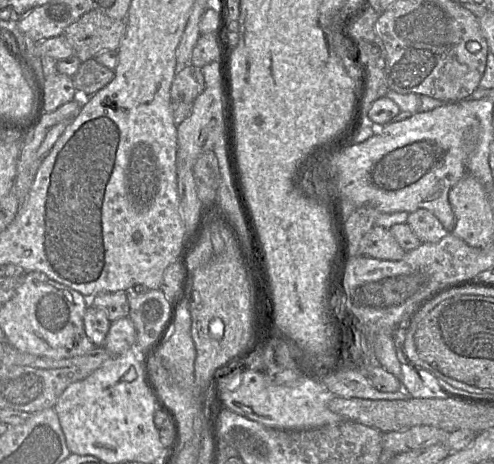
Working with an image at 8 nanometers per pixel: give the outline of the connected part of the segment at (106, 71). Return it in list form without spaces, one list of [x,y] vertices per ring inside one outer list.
[[[91,58],[81,63],[72,78],[80,97],[89,98],[113,80],[114,71]]]

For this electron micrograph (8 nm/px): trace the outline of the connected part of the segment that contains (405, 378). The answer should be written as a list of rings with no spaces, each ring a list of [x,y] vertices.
[[[411,363],[401,364],[401,379],[399,381],[409,397],[415,399],[445,398],[438,384],[431,384],[429,378],[434,377],[427,371]]]

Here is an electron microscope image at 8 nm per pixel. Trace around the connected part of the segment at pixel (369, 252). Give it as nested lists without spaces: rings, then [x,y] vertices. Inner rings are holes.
[[[375,225],[361,240],[362,255],[378,259],[399,261],[406,251],[400,246],[389,229]]]

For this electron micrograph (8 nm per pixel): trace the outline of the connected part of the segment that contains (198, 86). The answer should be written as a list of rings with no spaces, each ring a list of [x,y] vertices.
[[[192,64],[180,66],[170,88],[171,102],[193,103],[205,88],[201,68]]]

